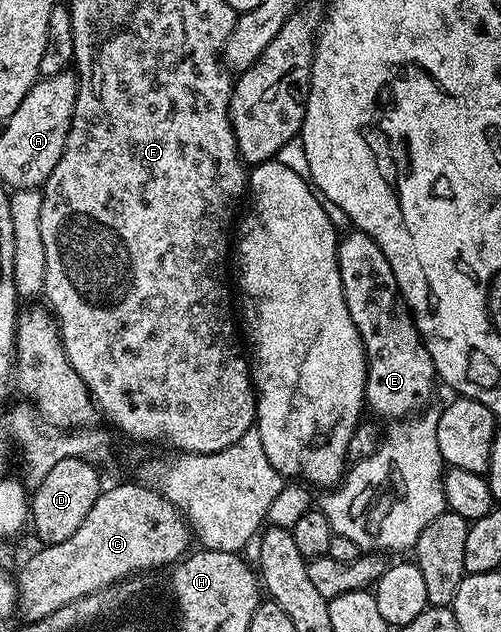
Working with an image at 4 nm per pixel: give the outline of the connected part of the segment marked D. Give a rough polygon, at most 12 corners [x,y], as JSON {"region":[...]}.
{"region":[[64,458],[31,493],[41,545],[66,542],[102,491],[97,465]]}

